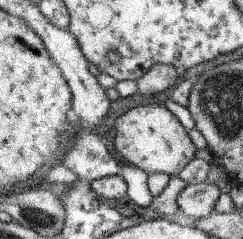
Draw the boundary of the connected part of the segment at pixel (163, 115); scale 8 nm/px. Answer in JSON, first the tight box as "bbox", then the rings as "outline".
{"bbox":[112,105,197,176],"outline":[[[143,105],[127,110],[118,116],[112,125],[115,128],[113,150],[123,162],[149,173],[165,173],[169,176],[179,174],[179,170],[191,162],[197,151],[193,146],[187,129],[167,108],[160,105]]]}

